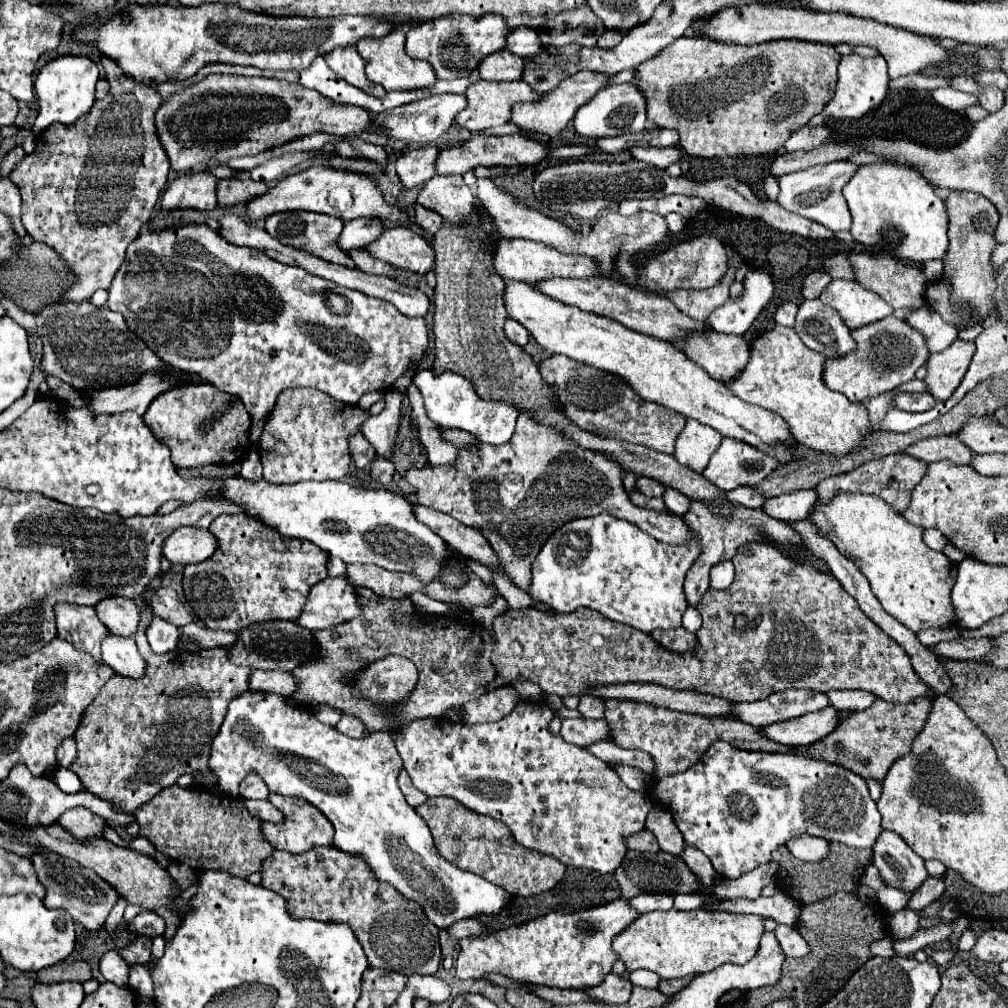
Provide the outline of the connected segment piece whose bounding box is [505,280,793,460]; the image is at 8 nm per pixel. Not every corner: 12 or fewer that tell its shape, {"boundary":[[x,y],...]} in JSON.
{"boundary":[[505,280],[507,316],[549,354],[779,460],[781,416],[671,342]]}

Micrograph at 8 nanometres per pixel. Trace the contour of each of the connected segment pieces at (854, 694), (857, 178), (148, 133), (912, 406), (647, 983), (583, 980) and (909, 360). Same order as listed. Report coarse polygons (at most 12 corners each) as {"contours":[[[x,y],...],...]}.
{"contours":[[[865,690],[829,692],[829,702],[845,712],[863,712],[875,702]],[[859,164],[843,186],[851,234],[909,262],[941,260],[949,216],[903,164]],[[111,84],[9,174],[75,302],[111,286],[167,184],[163,98]],[[899,392],[895,404],[905,412],[925,412],[935,406],[927,392]],[[637,970],[629,976],[633,986],[657,988],[655,972]],[[625,898],[459,940],[457,978],[597,986]],[[895,316],[853,330],[823,382],[851,402],[909,382],[925,336]]]}

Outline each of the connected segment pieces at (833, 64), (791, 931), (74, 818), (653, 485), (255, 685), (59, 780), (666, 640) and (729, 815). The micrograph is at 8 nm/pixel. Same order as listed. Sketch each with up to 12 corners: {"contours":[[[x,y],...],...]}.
{"contours":[[[681,36],[635,68],[689,156],[767,154],[831,100],[831,44]],[[779,924],[775,938],[785,956],[809,952],[797,928]],[[85,806],[57,822],[77,840],[103,838],[109,824]],[[637,478],[635,488],[645,496],[663,496],[667,486],[661,482]],[[253,670],[249,688],[295,694],[295,680],[287,672]],[[57,768],[51,778],[63,792],[83,788],[79,776],[69,768]],[[685,628],[651,632],[659,646],[677,654],[697,648],[695,634]],[[715,740],[649,793],[725,878],[803,834],[873,848],[861,776]]]}

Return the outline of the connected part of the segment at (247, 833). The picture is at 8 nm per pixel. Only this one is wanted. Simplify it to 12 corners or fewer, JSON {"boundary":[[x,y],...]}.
{"boundary":[[173,784],[139,836],[197,872],[247,878],[275,852],[243,798]]}

